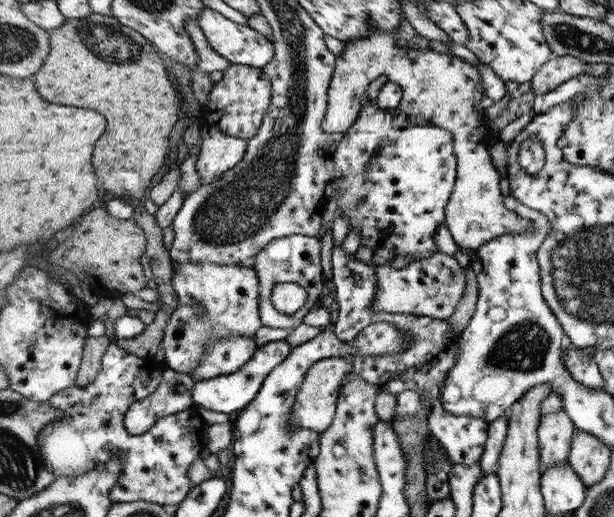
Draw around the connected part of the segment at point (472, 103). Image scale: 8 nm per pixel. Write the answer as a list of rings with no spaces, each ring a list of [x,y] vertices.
[[[376,30],[365,38],[345,42],[345,50],[337,55],[335,73],[331,77],[330,87],[327,91],[327,115],[322,126],[324,133],[344,135],[350,131],[359,117],[368,85],[380,75],[384,75],[388,81],[398,84],[403,89],[403,99],[398,111],[406,115],[406,120],[411,125],[425,127],[429,123],[430,126],[446,129],[454,135],[454,151],[458,155],[458,177],[456,177],[454,193],[447,205],[445,224],[457,245],[473,253],[480,249],[481,245],[494,240],[495,237],[531,232],[529,219],[520,217],[504,207],[506,203],[502,203],[499,171],[496,171],[496,167],[492,165],[494,159],[490,159],[490,155],[486,155],[486,151],[480,153],[480,147],[478,147],[480,139],[486,133],[484,119],[482,119],[484,84],[480,69],[477,65],[470,64],[452,53],[439,53],[432,49],[420,50],[416,47],[407,49],[408,41],[408,37],[402,33],[391,34]]]

